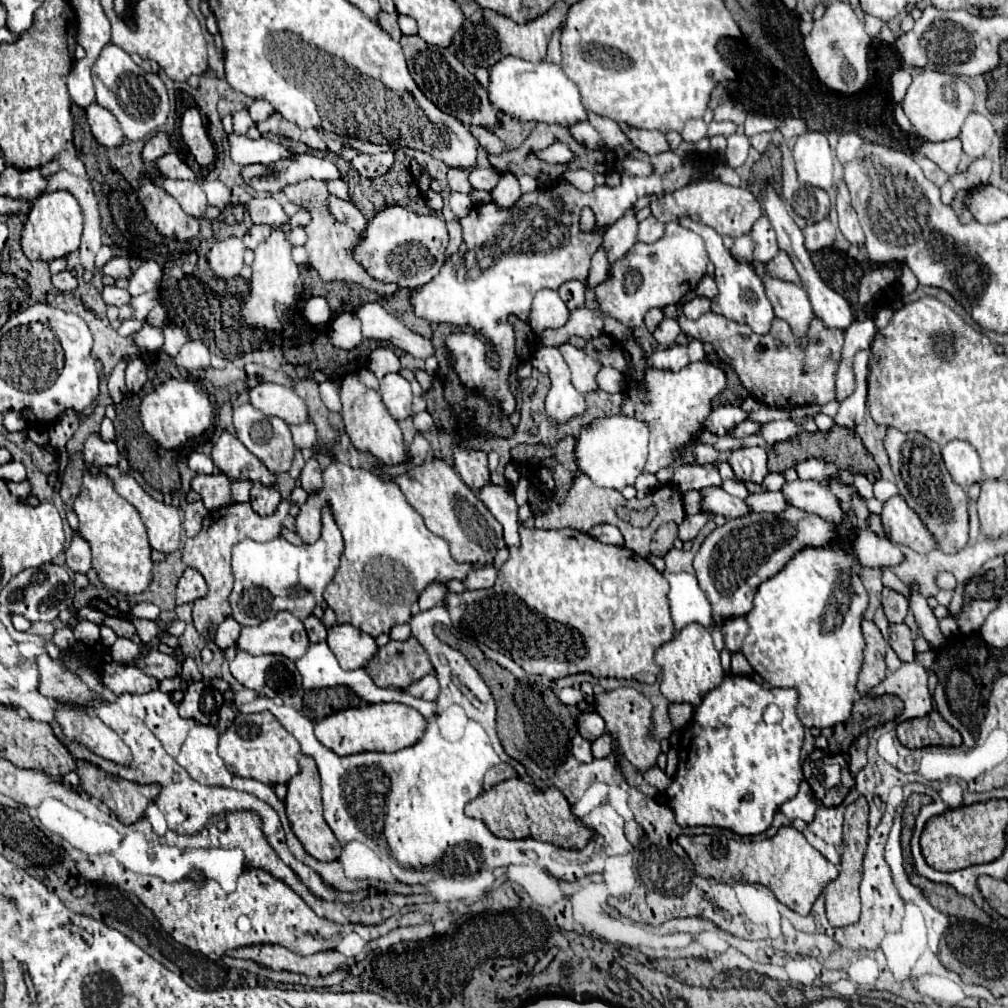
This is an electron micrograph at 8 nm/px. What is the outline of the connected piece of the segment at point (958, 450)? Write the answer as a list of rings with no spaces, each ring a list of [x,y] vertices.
[[[966,441],[946,443],[942,447],[942,459],[944,459],[948,473],[952,475],[952,479],[958,485],[968,487],[968,485],[974,485],[980,481],[980,477],[982,477],[980,457],[970,443],[966,443]]]

